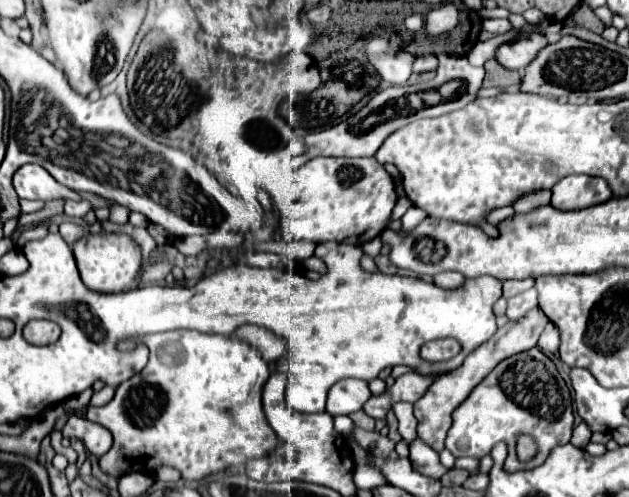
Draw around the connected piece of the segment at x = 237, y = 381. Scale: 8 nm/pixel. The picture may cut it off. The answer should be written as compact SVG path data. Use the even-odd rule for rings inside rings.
M170 331L148 335L148 365L120 383L116 397L102 407L88 407L86 417L104 425L112 437L112 449L100 457L100 467L114 477L126 473L152 473L158 465L176 467L186 481L204 479L230 465L242 467L246 459L262 457L278 447L272 427L262 415L262 387L270 377L270 367L260 351L232 335L212 335L200 331Z

